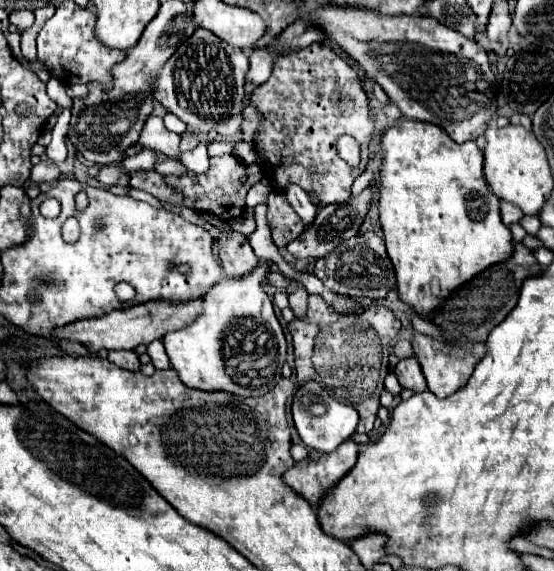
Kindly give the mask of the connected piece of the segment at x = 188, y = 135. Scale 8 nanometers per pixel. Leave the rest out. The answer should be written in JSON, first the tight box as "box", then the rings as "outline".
{"box":[175,131,195,159],"outline":[[[185,131],[183,135],[181,135],[181,145],[179,145],[179,155],[175,157],[175,159],[181,159],[181,155],[185,153],[185,151],[191,151],[195,147],[195,133],[193,131]]]}

